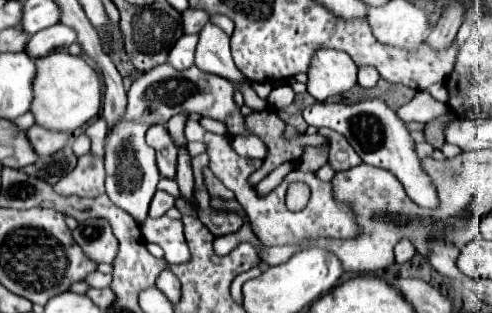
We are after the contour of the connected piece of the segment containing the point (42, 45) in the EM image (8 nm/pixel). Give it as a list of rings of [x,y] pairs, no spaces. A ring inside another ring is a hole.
[[[56,23],[48,29],[42,29],[38,31],[36,35],[30,37],[28,45],[26,45],[26,55],[30,55],[32,59],[38,59],[38,57],[44,57],[48,55],[50,51],[56,51],[56,49],[64,49],[68,45],[72,45],[76,41],[76,33],[62,25],[62,23]]]

